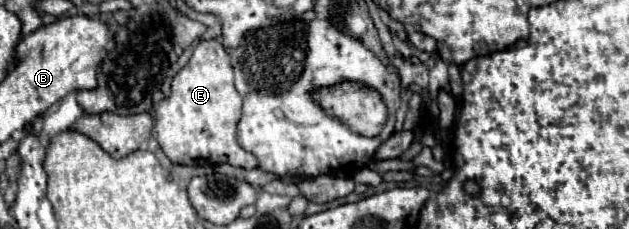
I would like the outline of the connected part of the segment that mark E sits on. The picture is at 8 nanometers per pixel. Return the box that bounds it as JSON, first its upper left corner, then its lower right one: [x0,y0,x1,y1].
[153,40,257,170]

